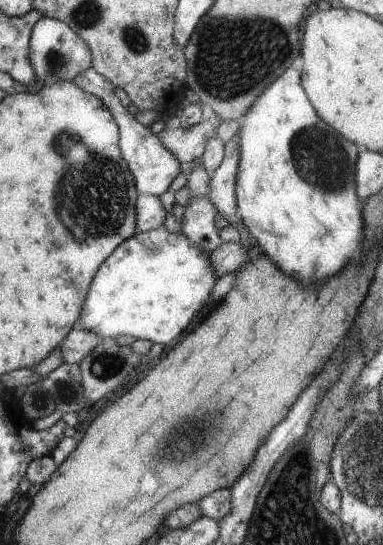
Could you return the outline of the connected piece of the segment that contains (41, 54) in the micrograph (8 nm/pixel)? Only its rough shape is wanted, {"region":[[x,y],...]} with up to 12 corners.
{"region":[[36,20],[28,60],[46,86],[92,66],[86,42],[60,20]]}

